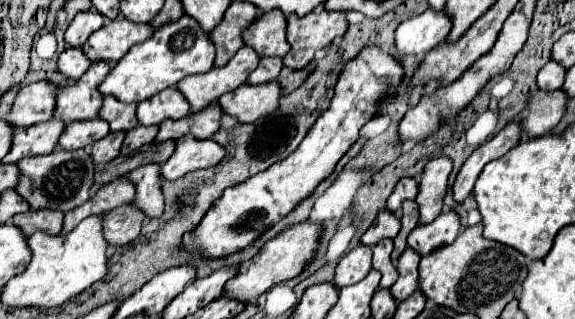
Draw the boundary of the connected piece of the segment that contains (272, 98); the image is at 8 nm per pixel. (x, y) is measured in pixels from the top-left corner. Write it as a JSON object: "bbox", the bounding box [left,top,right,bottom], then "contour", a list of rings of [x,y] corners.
{"bbox":[218,80,282,124],"contour":[[[274,80],[260,86],[244,84],[220,96],[218,102],[226,114],[236,116],[242,124],[246,124],[270,116],[280,106],[280,98],[282,98],[282,86]]]}

